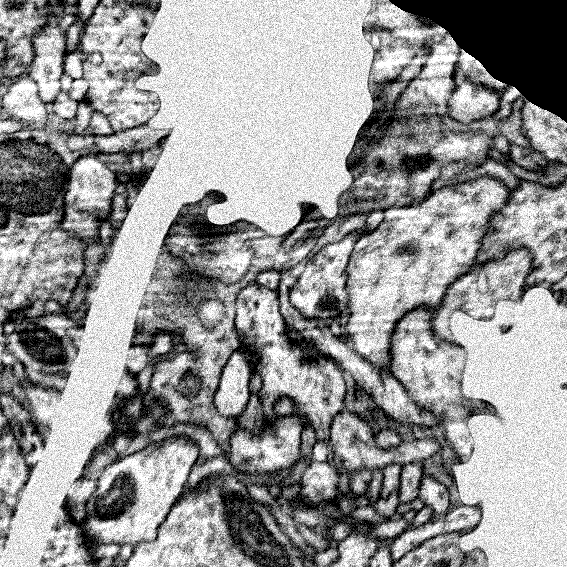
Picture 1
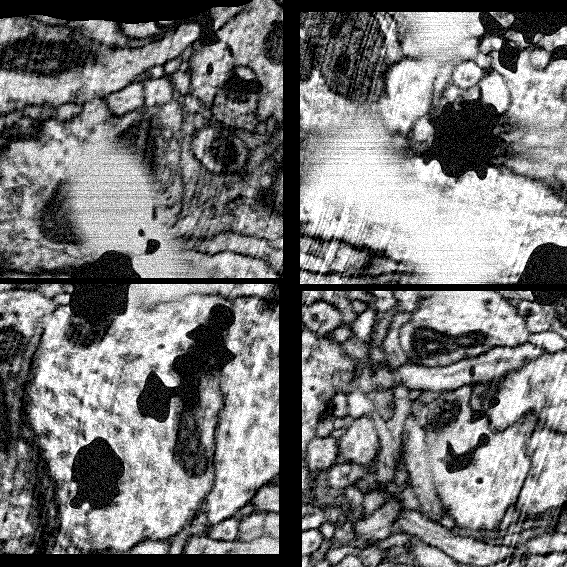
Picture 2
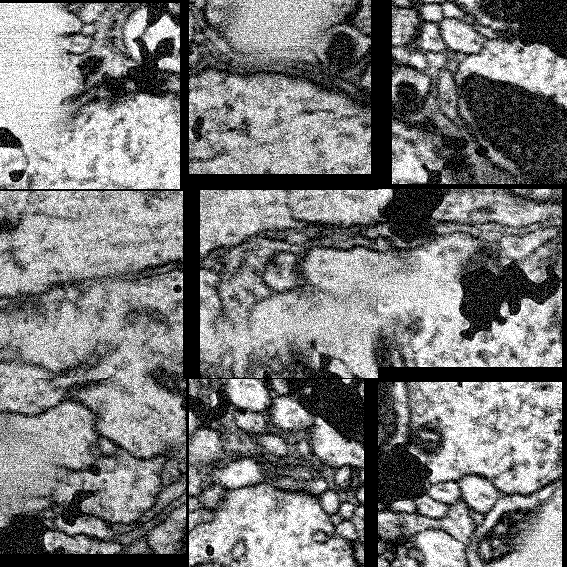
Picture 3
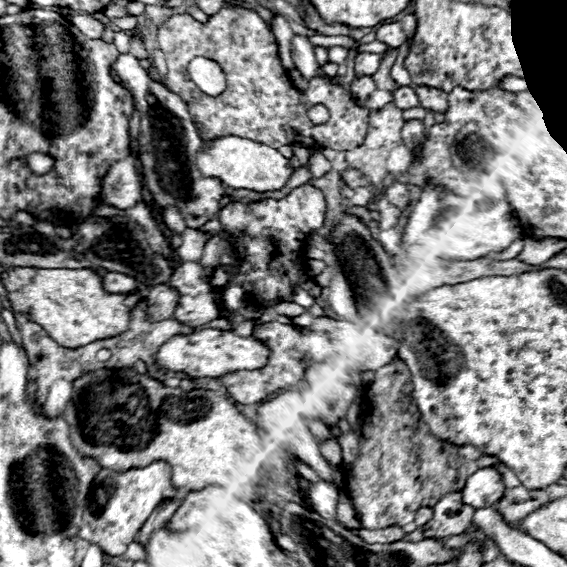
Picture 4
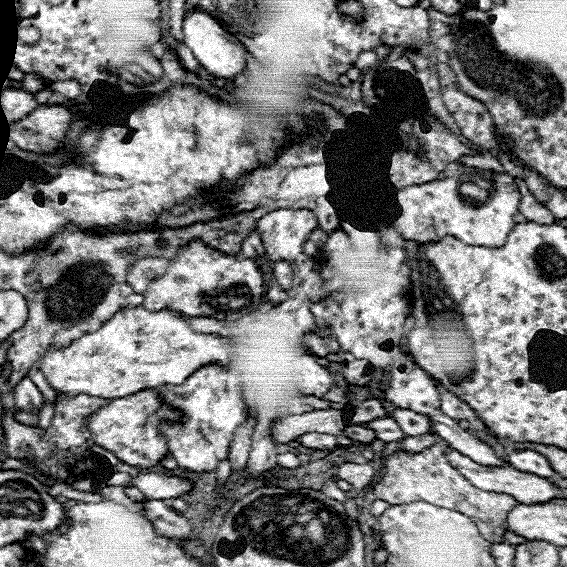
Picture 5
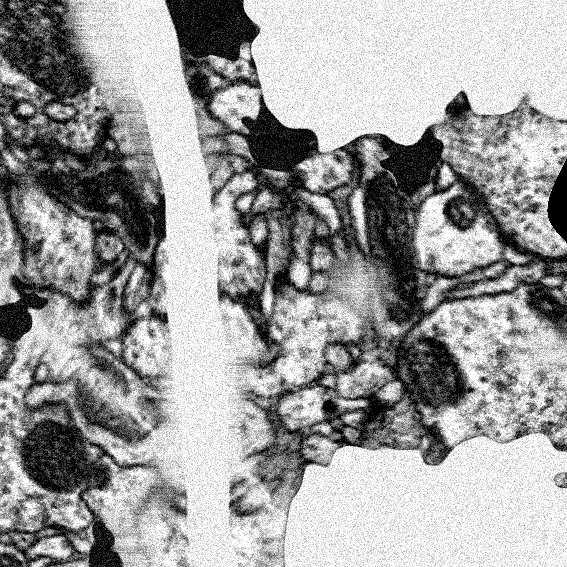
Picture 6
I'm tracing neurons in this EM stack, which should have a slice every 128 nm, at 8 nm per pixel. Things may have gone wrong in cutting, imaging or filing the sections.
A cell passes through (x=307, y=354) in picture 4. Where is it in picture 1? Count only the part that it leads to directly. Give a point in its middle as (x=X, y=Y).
(x=260, y=326)

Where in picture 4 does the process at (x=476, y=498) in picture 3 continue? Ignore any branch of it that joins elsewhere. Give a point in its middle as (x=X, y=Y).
(x=484, y=487)

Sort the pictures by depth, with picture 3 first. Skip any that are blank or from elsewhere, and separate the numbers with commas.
3, 2, 5, 1, 6, 4

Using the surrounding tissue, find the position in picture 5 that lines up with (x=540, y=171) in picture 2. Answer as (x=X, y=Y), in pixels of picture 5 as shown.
(x=75, y=101)

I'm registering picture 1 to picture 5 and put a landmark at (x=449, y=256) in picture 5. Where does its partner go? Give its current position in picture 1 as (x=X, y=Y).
(x=190, y=489)

